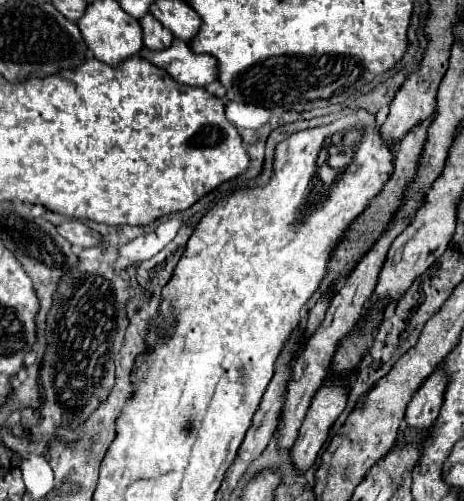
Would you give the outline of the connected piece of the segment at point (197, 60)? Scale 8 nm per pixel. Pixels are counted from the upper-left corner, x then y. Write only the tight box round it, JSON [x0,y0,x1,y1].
[139,39,217,87]

